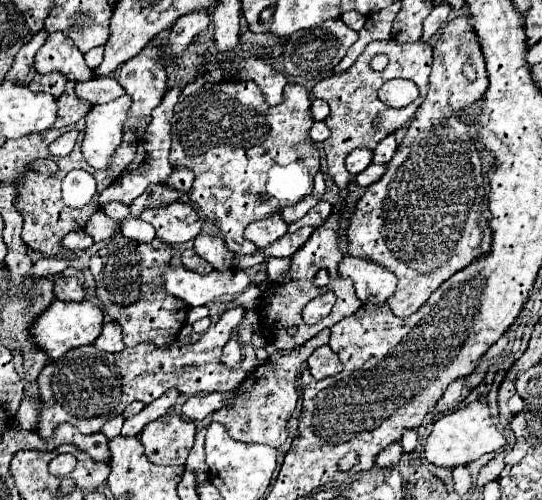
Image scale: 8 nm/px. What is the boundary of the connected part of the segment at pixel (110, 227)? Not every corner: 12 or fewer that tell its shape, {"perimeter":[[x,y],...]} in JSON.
{"perimeter":[[96,211],[86,223],[86,233],[96,241],[118,233],[120,221]]}

